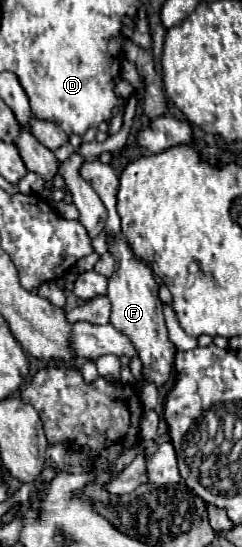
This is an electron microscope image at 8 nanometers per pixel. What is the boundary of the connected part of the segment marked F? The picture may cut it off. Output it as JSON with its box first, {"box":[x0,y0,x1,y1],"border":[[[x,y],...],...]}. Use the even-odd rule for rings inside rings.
{"box":[107,237,177,387],"border":[[[111,237],[109,251],[113,251],[113,255],[115,255],[115,273],[109,277],[109,291],[107,291],[107,297],[111,299],[111,325],[131,339],[141,363],[143,363],[141,379],[137,383],[139,385],[153,383],[153,385],[161,387],[171,377],[177,349],[169,341],[169,333],[165,327],[163,303],[157,295],[159,285],[153,279],[153,271],[151,271],[149,263],[137,259],[123,239]]]}

